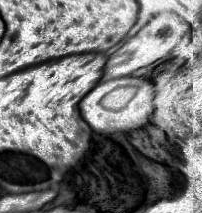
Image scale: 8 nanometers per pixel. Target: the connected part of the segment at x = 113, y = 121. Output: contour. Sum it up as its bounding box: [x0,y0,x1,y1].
[80,77,156,135]

